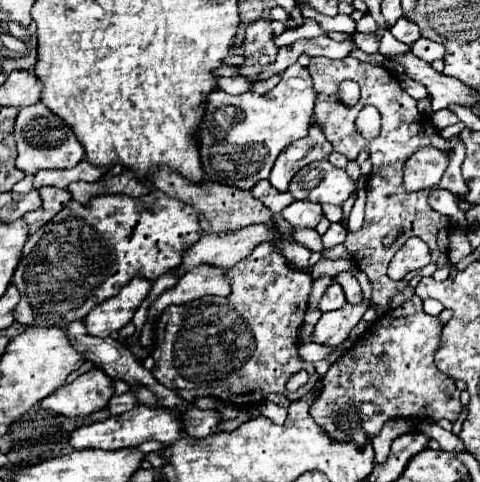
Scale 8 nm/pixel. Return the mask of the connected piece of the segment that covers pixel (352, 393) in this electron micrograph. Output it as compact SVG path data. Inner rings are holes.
M416 312L408 316L380 316L372 330L368 330L348 354L340 356L336 366L332 366L324 376L324 388L318 398L310 406L310 416L314 422L328 432L328 436L336 442L354 442L356 446L366 446L372 438L382 430L384 422L394 418L420 418L424 414L426 420L446 418L454 422L462 408L460 390L456 388L454 378L442 374L434 366L434 350L440 344L442 324L438 318L428 316L426 312Z

